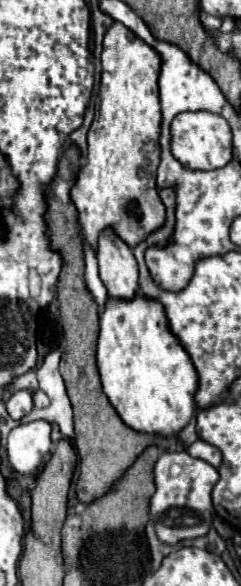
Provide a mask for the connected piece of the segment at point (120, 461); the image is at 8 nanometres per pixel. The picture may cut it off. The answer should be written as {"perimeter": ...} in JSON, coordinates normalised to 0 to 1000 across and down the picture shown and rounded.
{"perimeter":[[[199,329],[191,387],[207,404],[207,425],[257,439],[257,462],[232,486],[232,510],[249,520],[257,561],[274,572],[274,602],[249,616],[249,640],[266,647],[282,677],[307,698],[307,759],[332,780],[332,811],[315,821],[315,845],[340,858],[382,858],[423,848],[481,817],[564,787],[564,780],[622,759],[656,759],[689,770],[747,763],[722,749],[680,749],[656,742],[589,742],[506,725],[506,715],[456,691],[448,677],[423,671],[407,630],[398,630],[398,578],[407,578],[407,531],[382,517],[382,503],[349,483],[349,425],[332,408],[332,391],[315,387],[315,357],[299,346],[266,350],[224,329]]]}

